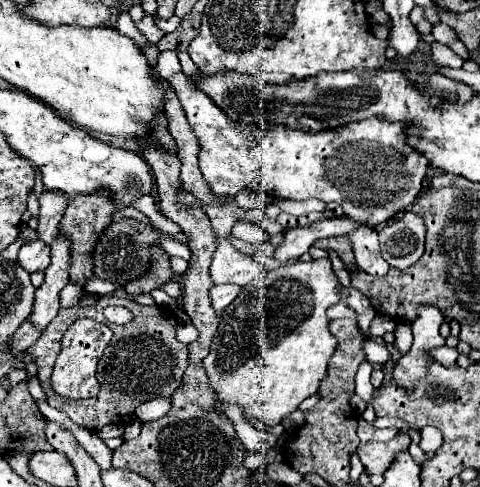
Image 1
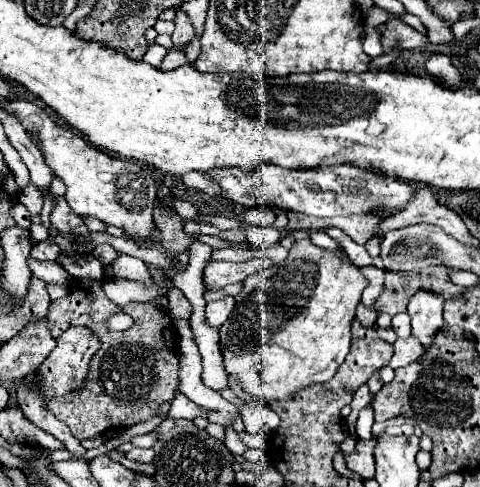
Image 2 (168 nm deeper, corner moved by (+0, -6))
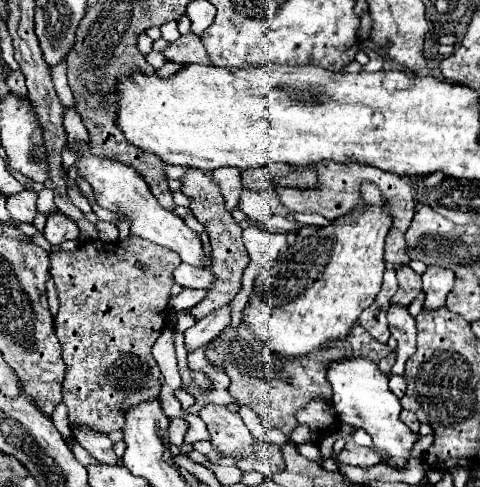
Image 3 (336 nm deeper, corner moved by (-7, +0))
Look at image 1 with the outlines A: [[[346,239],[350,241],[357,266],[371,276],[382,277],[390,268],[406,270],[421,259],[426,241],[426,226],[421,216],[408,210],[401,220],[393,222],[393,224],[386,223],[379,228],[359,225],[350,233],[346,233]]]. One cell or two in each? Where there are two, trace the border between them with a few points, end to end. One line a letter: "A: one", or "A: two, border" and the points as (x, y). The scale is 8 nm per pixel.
A: two, border (378, 228), (377, 241), (380, 255), (390, 267)

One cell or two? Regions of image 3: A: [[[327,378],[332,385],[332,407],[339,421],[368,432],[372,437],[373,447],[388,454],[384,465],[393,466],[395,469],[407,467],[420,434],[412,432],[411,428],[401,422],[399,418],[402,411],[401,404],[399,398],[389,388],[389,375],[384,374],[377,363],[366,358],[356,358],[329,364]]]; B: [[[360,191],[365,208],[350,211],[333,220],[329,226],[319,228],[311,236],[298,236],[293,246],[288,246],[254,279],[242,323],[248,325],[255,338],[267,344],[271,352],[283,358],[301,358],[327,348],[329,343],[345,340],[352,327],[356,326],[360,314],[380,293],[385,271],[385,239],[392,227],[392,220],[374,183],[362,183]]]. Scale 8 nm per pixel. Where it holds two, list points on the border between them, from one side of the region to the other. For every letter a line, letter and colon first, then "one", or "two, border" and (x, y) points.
A: one
B: one

